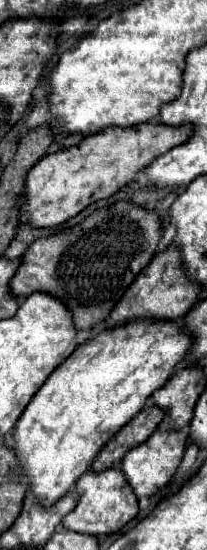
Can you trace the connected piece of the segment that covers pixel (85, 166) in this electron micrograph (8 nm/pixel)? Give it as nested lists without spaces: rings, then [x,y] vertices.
[[[160,121],[138,123],[138,127],[106,127],[98,135],[84,137],[78,145],[48,153],[34,165],[26,177],[22,217],[34,227],[56,227],[94,201],[112,197],[120,187],[134,181],[136,173],[152,163],[158,155],[170,151],[190,137],[190,127],[166,127]]]

